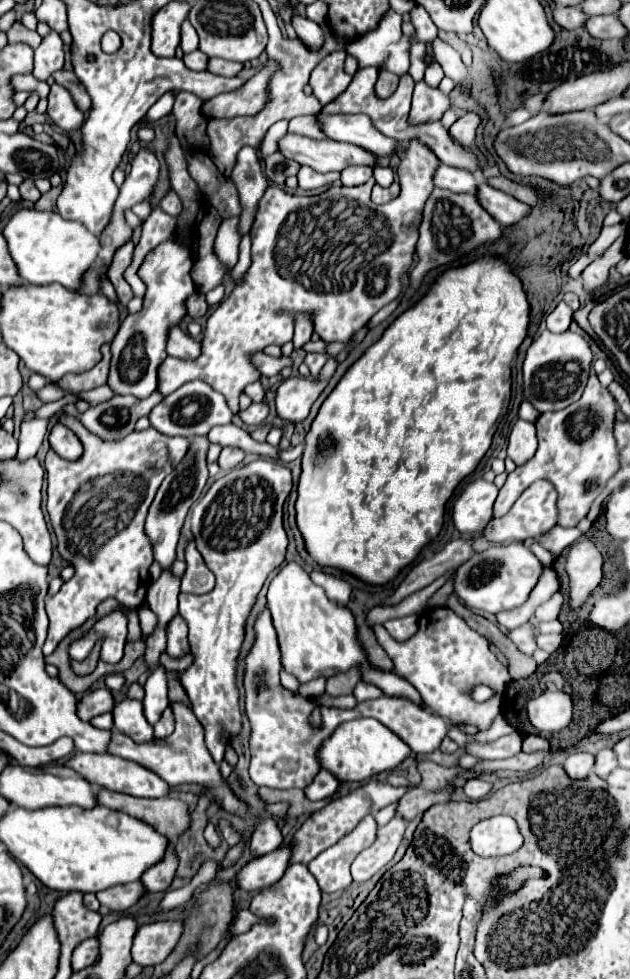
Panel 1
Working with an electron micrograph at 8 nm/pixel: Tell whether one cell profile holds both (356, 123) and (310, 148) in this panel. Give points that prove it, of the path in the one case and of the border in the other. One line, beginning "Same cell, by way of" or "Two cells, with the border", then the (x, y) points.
Two cells, with the border (327, 139), (336, 140), (337, 142), (348, 142), (349, 144), (355, 144), (355, 146), (360, 146), (365, 150), (371, 151), (377, 157)

